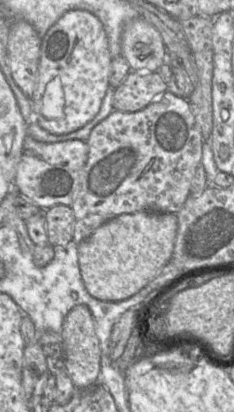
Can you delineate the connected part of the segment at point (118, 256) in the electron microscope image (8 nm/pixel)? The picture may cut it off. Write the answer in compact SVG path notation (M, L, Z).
M121 214L78 244L81 277L89 294L101 301L122 301L144 288L173 257L178 229L176 214Z

